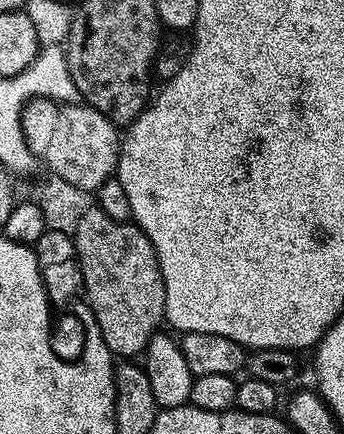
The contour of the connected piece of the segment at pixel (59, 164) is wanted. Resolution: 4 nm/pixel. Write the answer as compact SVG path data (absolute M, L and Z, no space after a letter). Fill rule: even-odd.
M36 98L25 104L21 123L26 143L38 162L44 166L46 164L51 171L50 174L71 185L76 185L77 188L85 189L88 193L97 191L102 187L104 181L112 178L118 168L120 132L117 133L116 124L109 121L99 110L95 110L87 104L61 104L50 99Z

